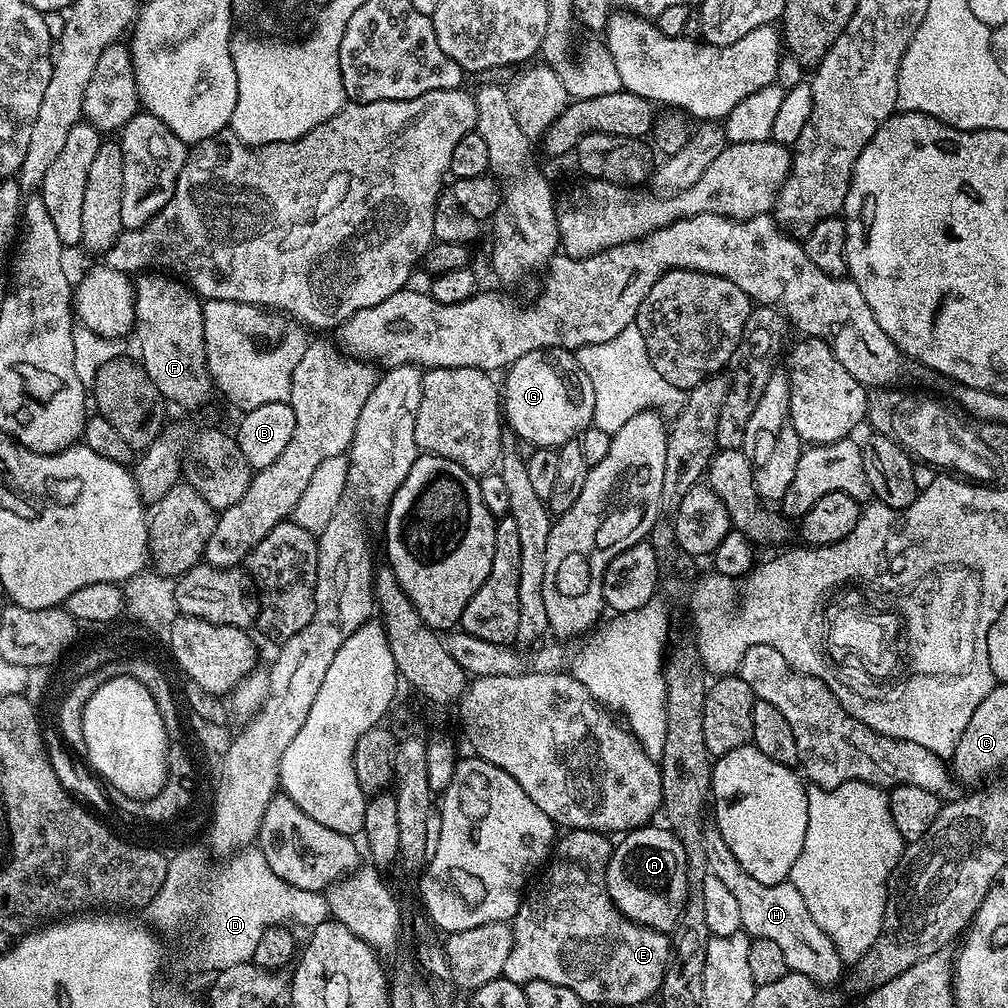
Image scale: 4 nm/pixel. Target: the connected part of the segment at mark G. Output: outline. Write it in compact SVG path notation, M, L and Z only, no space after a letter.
M543 348L522 354L506 369L504 384L502 380L502 416L513 437L532 444L533 449L560 449L566 442L577 439L587 428L593 427L594 386L576 361L575 355L566 348Z

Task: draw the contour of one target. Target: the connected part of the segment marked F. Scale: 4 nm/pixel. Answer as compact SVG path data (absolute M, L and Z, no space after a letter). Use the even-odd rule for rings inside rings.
M140 274L135 277L136 323L134 336L140 339L139 363L149 376L150 382L160 391L165 401L173 400L184 408L200 408L211 396L214 396L212 375L208 372L208 359L204 345L204 305L183 280L171 274Z

